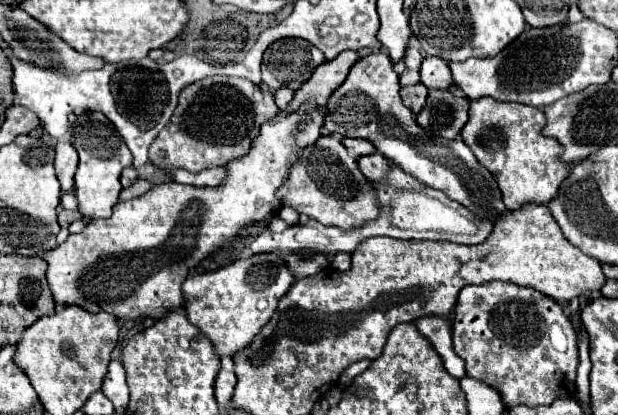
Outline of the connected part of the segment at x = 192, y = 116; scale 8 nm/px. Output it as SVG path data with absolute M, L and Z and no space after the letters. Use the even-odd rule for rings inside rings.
M208 77L200 79L178 95L178 107L170 125L158 133L150 145L150 161L158 167L184 167L192 173L222 167L232 159L244 157L258 135L260 125L274 117L278 107L274 93L262 91L248 79Z

